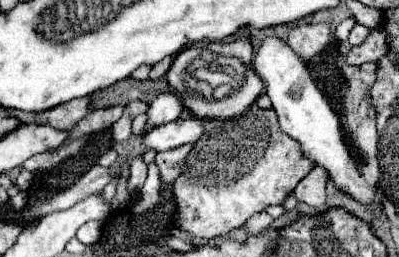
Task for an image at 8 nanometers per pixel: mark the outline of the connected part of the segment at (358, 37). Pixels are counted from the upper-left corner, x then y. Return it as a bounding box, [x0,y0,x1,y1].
[348,23,370,45]

